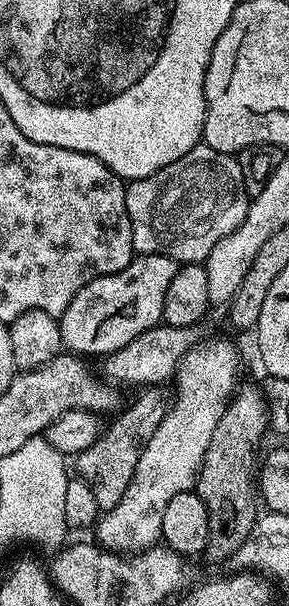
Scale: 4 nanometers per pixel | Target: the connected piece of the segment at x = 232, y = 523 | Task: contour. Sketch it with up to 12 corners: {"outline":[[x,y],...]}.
{"outline":[[256,386],[225,409],[194,494],[208,556],[230,560],[257,518],[251,457],[268,429]]}

